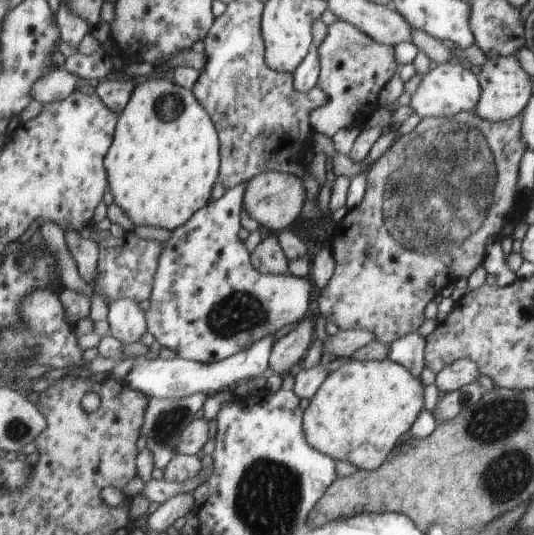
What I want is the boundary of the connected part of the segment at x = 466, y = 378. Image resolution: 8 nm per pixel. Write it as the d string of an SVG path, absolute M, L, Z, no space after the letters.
M462 358L443 367L442 371L436 374L435 385L440 391L448 394L476 382L479 375L477 363L474 363L474 360Z

